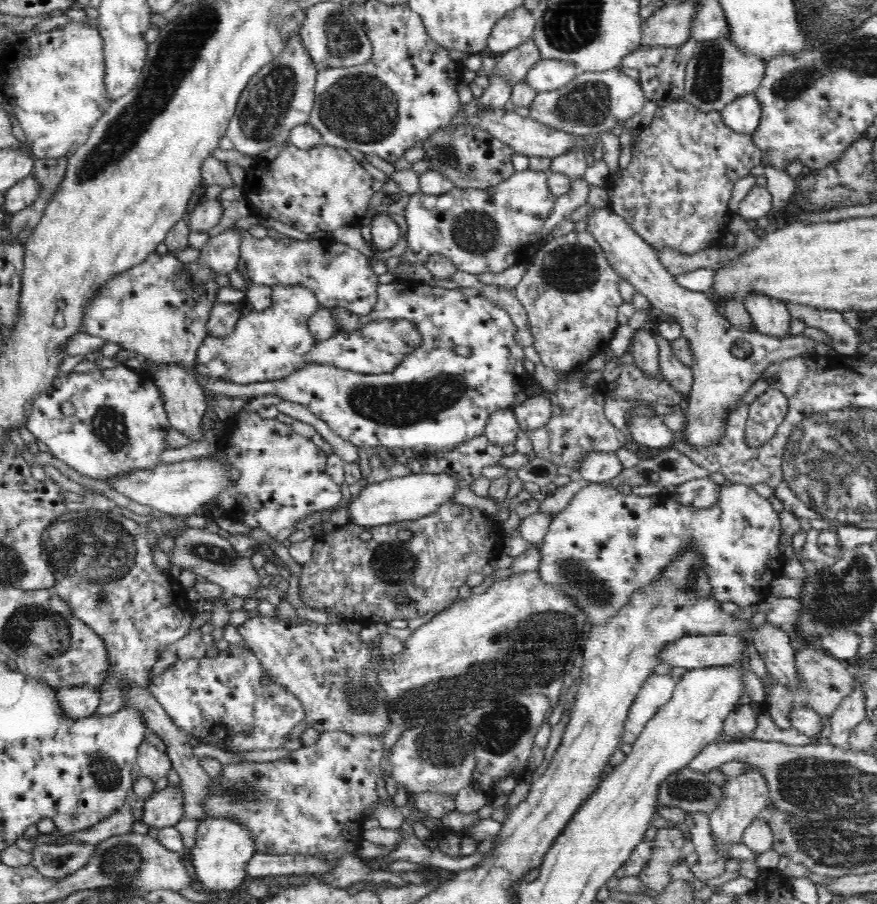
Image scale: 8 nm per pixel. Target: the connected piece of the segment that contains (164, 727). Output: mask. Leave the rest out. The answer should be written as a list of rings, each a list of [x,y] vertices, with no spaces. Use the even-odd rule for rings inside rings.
[[[128,688],[128,694],[124,698],[124,705],[134,705],[144,713],[144,721],[150,731],[154,731],[167,746],[167,754],[173,764],[173,769],[179,774],[181,780],[181,791],[183,792],[183,819],[202,821],[204,807],[203,798],[206,794],[206,787],[209,785],[210,775],[199,765],[199,760],[194,755],[193,747],[190,745],[188,733],[182,727],[176,725],[174,719],[168,715],[166,709],[156,700],[156,697],[146,688]]]

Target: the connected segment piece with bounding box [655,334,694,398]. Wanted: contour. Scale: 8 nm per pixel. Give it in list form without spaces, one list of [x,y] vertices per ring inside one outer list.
[[[656,334],[655,340],[660,348],[658,356],[660,373],[670,382],[672,388],[677,392],[682,392],[687,398],[694,379],[692,367],[686,366],[677,359],[672,347],[672,341],[668,341],[660,334]]]

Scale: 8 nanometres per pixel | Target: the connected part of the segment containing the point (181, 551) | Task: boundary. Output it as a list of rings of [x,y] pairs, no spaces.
[[[204,528],[182,529],[173,536],[174,546],[168,550],[167,557],[171,564],[181,570],[191,570],[199,579],[221,586],[228,595],[256,596],[261,587],[258,587],[260,577],[250,565],[249,559],[238,557],[238,552],[230,546],[228,539],[221,538],[218,533],[204,531]]]

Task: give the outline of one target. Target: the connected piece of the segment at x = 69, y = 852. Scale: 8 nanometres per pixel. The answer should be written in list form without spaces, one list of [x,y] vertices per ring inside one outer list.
[[[41,845],[34,854],[33,865],[40,875],[54,882],[60,882],[86,865],[94,854],[94,847],[88,845],[48,846]]]

